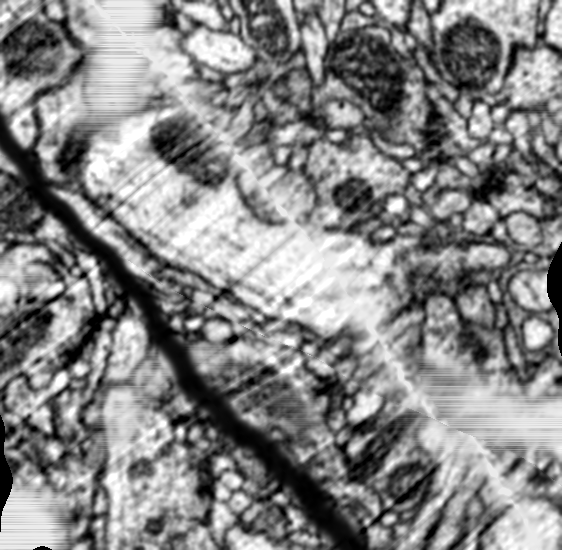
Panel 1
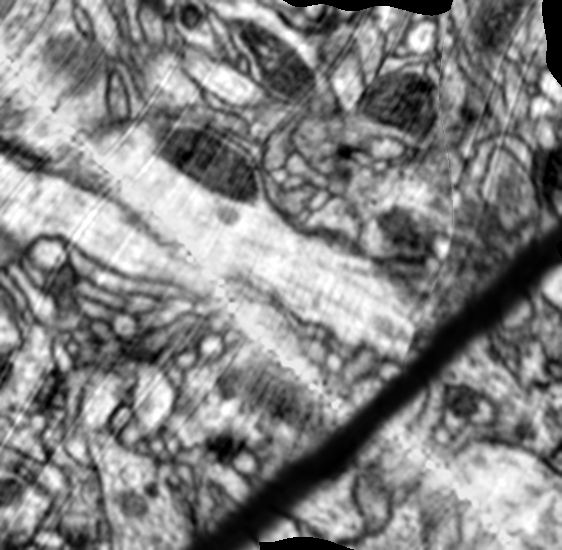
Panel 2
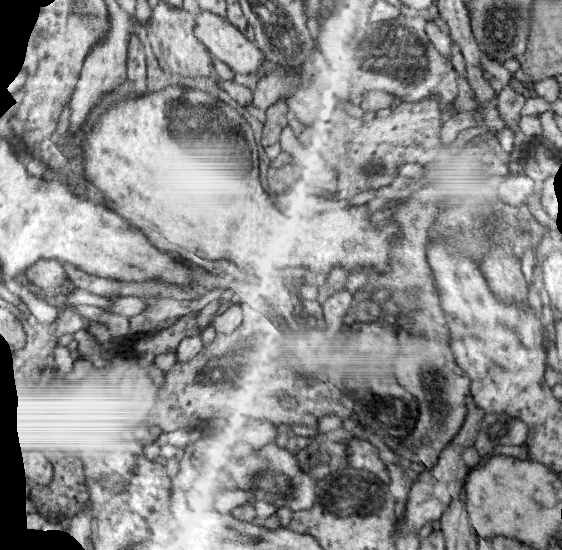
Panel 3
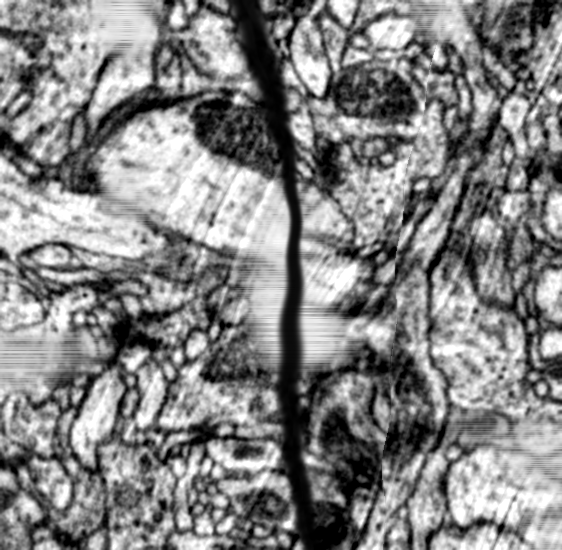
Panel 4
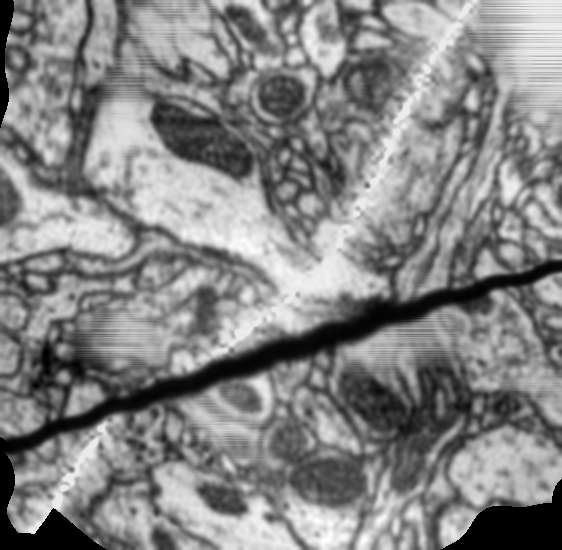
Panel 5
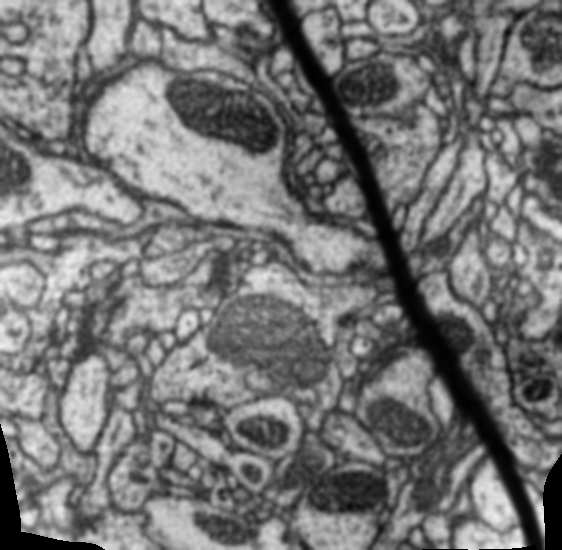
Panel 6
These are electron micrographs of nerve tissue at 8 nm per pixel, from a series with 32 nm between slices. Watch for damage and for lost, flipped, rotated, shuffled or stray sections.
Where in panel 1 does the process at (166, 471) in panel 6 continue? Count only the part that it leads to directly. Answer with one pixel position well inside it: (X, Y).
(240, 500)

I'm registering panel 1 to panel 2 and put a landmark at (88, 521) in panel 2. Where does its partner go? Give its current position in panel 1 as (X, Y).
(83, 495)

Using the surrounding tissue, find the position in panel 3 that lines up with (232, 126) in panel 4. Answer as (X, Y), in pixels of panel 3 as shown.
(195, 125)

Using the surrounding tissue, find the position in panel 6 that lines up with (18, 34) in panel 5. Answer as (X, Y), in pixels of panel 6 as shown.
(14, 45)

